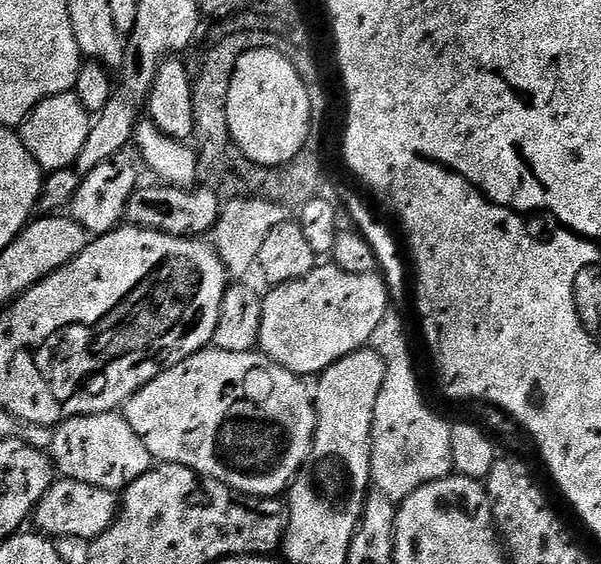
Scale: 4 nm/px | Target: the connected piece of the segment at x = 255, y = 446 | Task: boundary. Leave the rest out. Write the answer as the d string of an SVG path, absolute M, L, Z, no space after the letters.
M209 346L203 352L195 352L190 358L178 362L178 366L167 368L158 378L154 378L142 390L135 392L129 398L122 409L122 415L128 425L142 438L146 450L150 453L153 461L166 464L181 464L190 470L200 473L201 476L217 480L223 484L230 485L234 491L242 492L245 496L258 496L261 498L276 498L287 493L293 487L292 479L304 468L304 463L314 452L316 442L316 405L313 393L307 388L305 381L295 376L290 370L278 366L270 357L261 354L259 351L251 352L224 352L221 348Z

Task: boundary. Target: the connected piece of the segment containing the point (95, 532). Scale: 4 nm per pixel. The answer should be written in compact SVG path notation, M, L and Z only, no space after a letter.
M57 479L48 488L48 493L36 505L34 524L49 538L65 536L68 540L91 542L104 533L114 523L118 515L118 496L113 489L95 488L86 482Z

